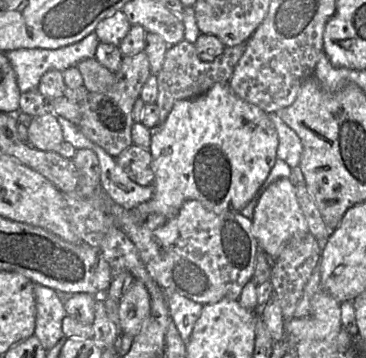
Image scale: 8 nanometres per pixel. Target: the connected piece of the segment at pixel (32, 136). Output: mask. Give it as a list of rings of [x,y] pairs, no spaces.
[[[51,111],[32,117],[28,124],[28,144],[41,151],[56,152],[64,142],[57,116]]]

